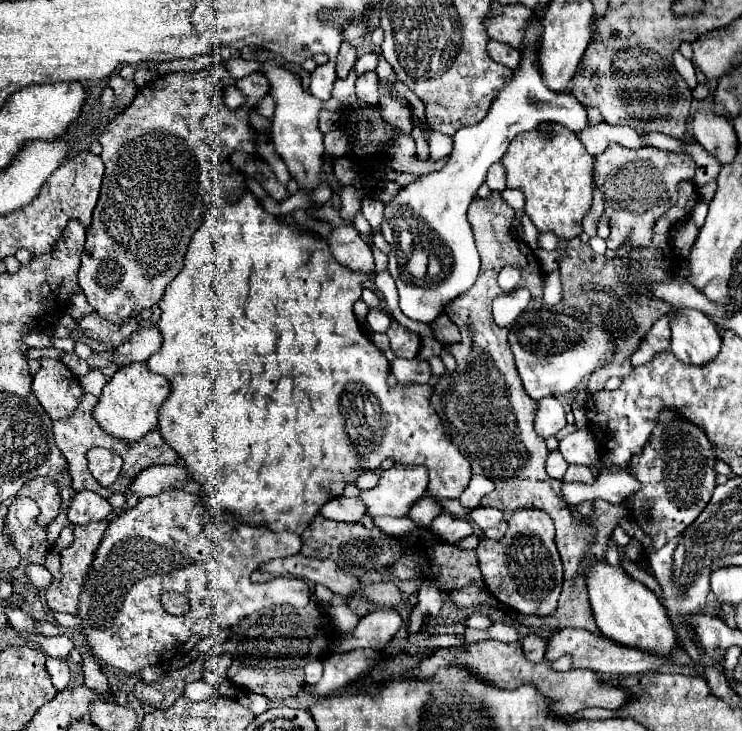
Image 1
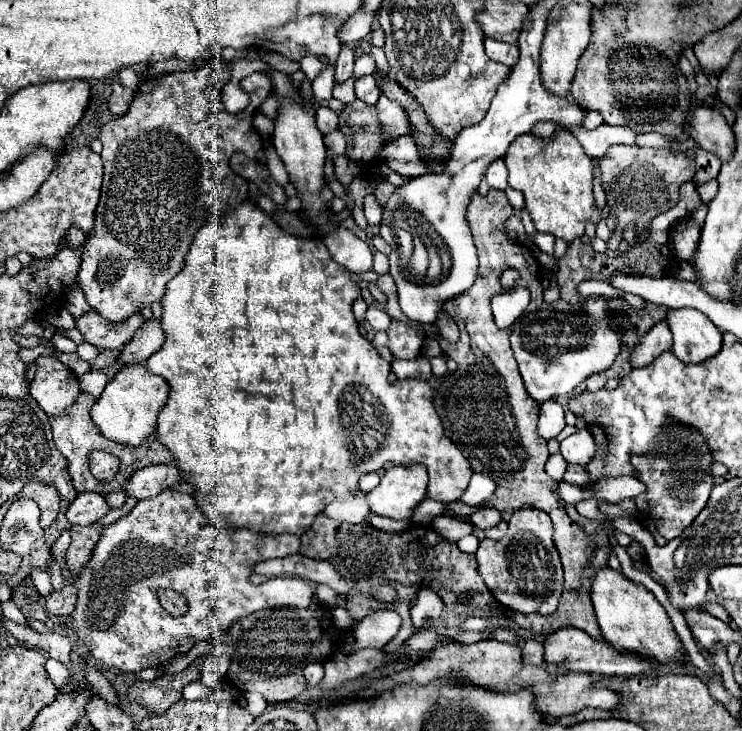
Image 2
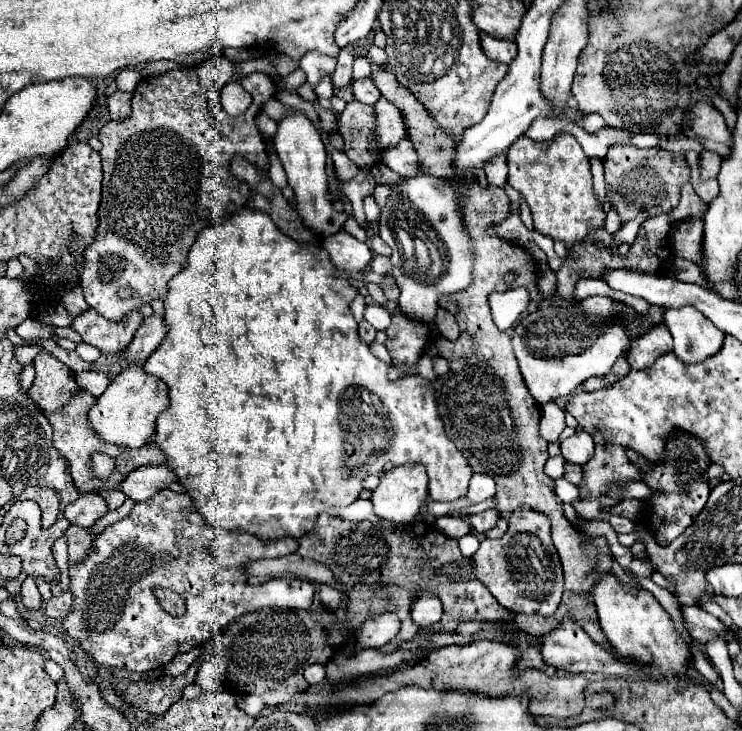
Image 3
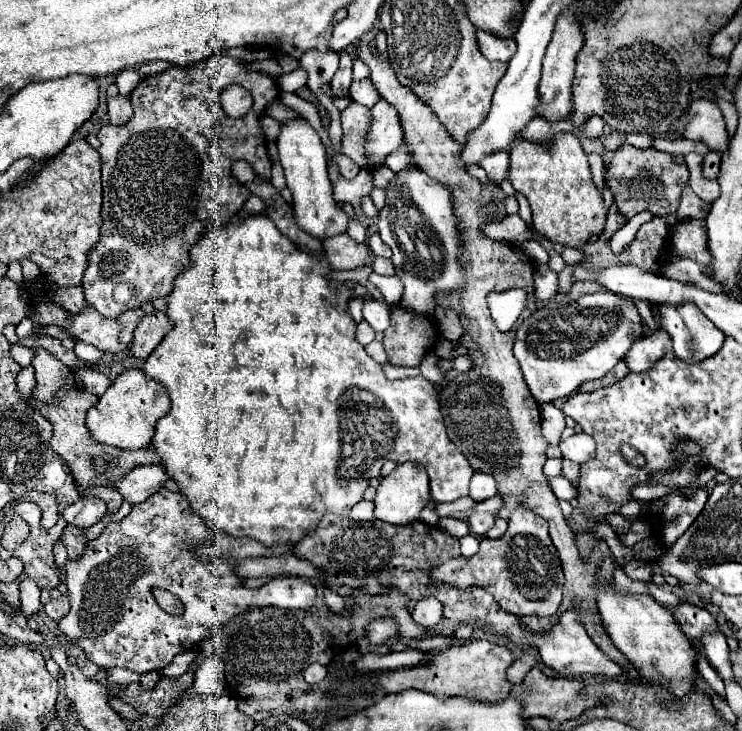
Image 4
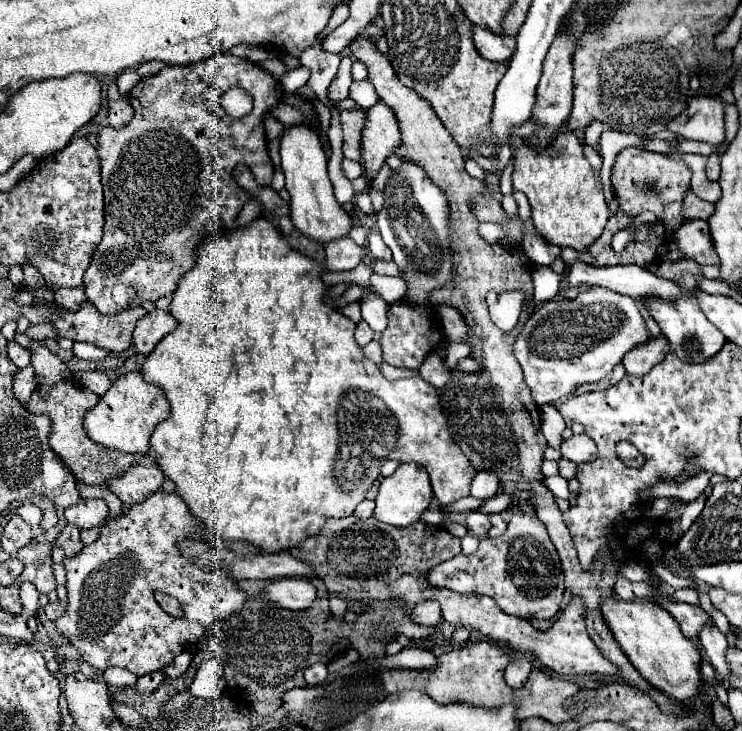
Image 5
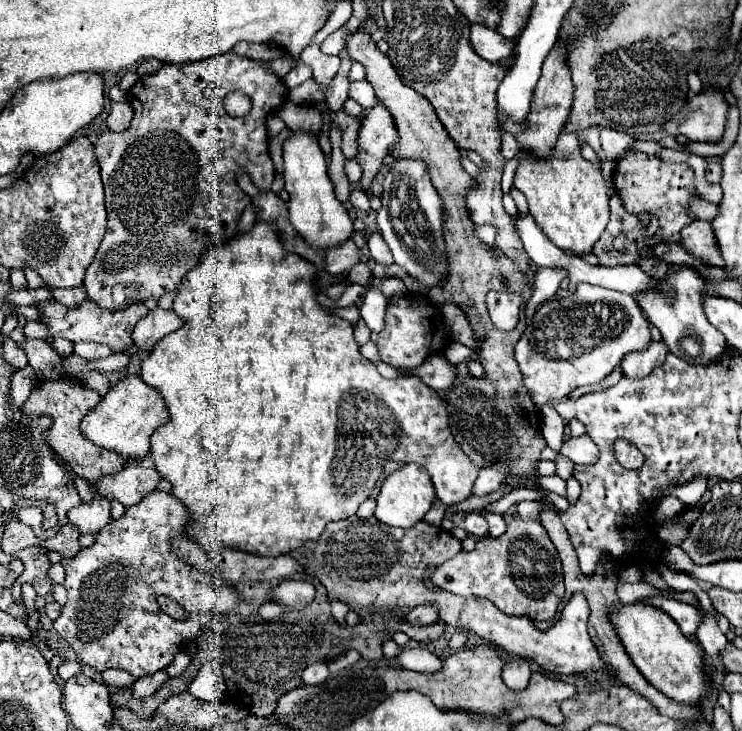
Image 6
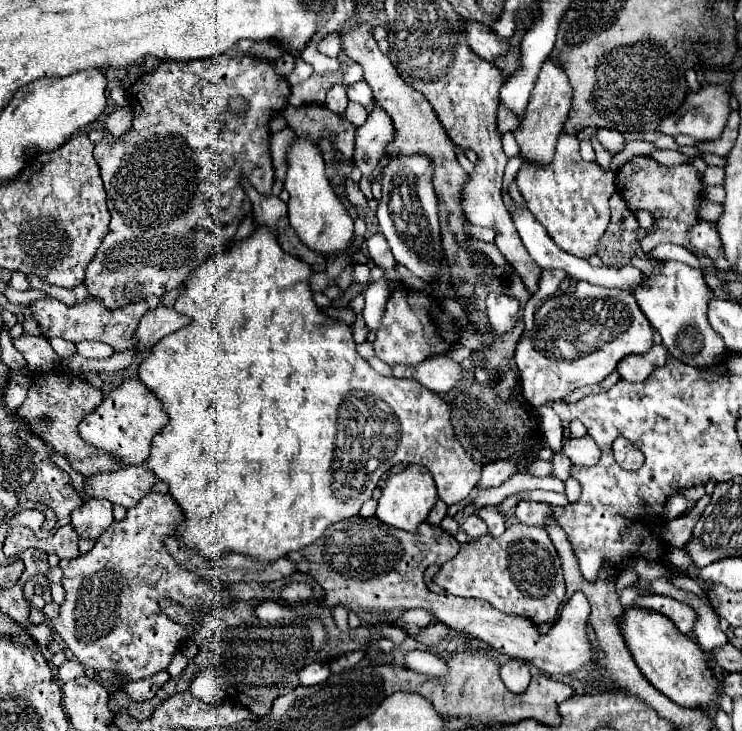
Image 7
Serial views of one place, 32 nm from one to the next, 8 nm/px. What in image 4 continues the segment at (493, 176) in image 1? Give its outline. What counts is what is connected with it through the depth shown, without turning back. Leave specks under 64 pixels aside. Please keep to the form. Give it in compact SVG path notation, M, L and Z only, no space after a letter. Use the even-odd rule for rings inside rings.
M510 148L500 150L500 152L496 152L496 154L488 156L488 158L484 158L482 164L480 164L480 166L486 170L488 180L490 180L492 184L496 184L496 186L500 186L502 180L506 178L506 172L508 172L508 152L510 152Z

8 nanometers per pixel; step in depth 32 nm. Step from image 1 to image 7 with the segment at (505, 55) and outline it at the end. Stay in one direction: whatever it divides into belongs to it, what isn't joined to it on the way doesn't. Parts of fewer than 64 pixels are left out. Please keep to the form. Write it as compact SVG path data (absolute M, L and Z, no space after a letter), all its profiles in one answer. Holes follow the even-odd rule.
M466 22L468 28L468 44L470 48L484 60L494 62L496 58L508 54L510 50L510 42L502 36L498 36L492 28L488 28L486 24L480 22Z

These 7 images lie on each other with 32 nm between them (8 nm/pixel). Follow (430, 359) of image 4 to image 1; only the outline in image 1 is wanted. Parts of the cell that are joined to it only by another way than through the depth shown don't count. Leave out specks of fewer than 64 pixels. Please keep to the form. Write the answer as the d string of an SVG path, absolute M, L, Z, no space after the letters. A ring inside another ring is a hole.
M394 358L390 368L398 384L426 384L430 380L430 366L422 358Z

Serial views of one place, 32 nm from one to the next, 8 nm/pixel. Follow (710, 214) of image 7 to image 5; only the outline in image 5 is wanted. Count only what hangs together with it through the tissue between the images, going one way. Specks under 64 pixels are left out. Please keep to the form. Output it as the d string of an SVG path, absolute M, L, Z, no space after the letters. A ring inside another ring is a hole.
M692 190L686 192L684 202L682 202L682 214L684 214L688 220L692 220L692 218L702 218L702 220L706 220L708 214L712 214L712 208L714 208L714 204L700 200Z

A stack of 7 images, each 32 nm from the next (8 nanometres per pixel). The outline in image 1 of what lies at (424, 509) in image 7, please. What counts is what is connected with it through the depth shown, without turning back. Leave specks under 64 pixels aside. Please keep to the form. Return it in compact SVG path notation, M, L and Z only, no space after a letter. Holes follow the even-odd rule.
M394 464L380 472L380 480L370 490L360 490L366 516L406 516L410 506L426 492L428 472L424 466Z

